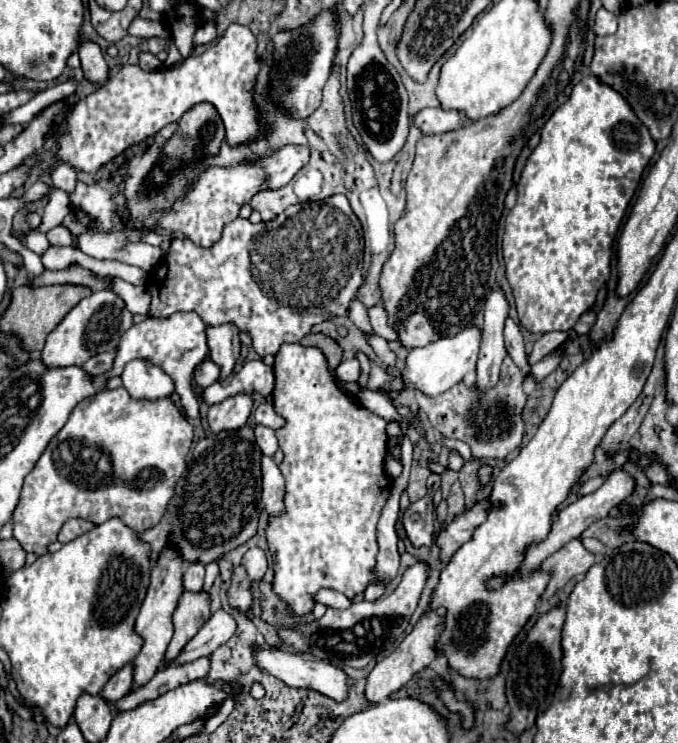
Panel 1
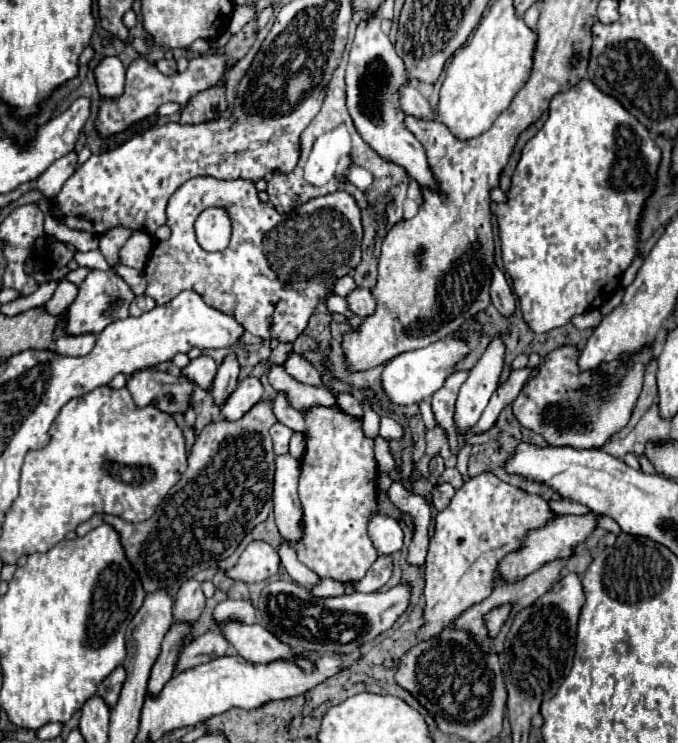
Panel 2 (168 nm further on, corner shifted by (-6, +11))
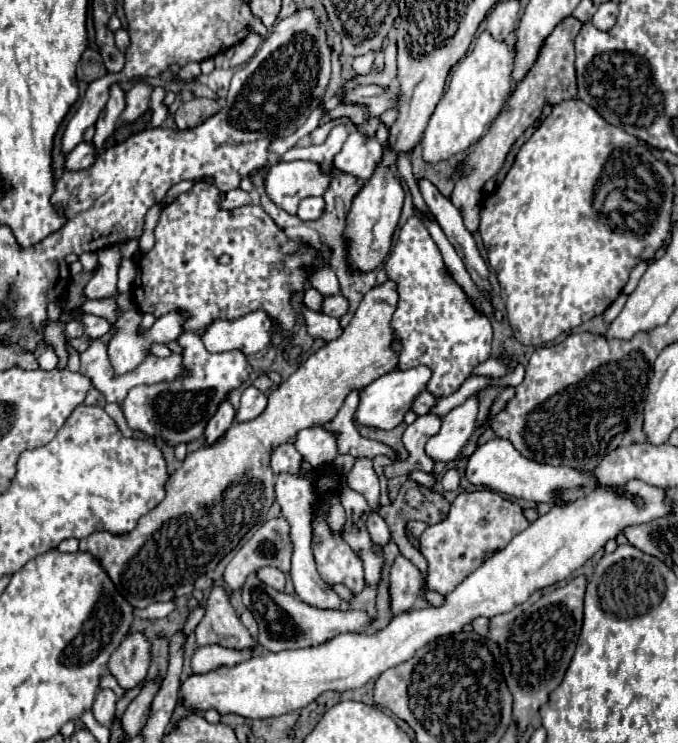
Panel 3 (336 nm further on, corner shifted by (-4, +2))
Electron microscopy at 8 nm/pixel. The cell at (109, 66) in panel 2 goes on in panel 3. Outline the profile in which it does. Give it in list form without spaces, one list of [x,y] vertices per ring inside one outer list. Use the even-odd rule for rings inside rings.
[[[113,83],[111,89],[109,89],[109,101],[107,101],[103,113],[99,115],[97,123],[95,123],[93,147],[95,147],[97,151],[101,151],[105,139],[113,133],[115,123],[117,123],[121,111],[123,111],[123,107],[125,107],[125,93],[123,93],[123,89],[121,89],[117,83]]]

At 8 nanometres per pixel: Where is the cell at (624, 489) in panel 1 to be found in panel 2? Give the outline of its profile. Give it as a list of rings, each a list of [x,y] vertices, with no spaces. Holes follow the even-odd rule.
[[[485,472],[475,478],[469,478],[451,498],[451,504],[435,516],[435,530],[429,540],[429,550],[427,550],[427,562],[425,562],[425,626],[419,630],[421,640],[429,640],[431,636],[437,636],[443,628],[451,626],[455,616],[459,612],[467,610],[469,606],[477,604],[479,600],[485,600],[491,590],[495,588],[495,564],[507,554],[519,548],[523,542],[523,536],[531,528],[543,526],[553,512],[549,510],[547,502],[537,496],[529,494],[521,488],[515,488],[511,484],[501,482],[497,476]]]

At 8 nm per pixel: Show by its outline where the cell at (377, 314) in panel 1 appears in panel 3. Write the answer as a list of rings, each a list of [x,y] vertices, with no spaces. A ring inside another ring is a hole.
[[[335,295],[335,297],[325,297],[323,301],[323,313],[331,315],[331,317],[343,317],[349,311],[349,299],[343,295]]]

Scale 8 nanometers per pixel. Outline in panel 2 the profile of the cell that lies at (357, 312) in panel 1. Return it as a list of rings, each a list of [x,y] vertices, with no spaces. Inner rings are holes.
[[[347,274],[343,278],[339,278],[335,282],[335,288],[333,288],[333,294],[339,294],[339,296],[347,296],[347,292],[351,292],[351,288],[357,288],[355,282],[353,282],[353,276]]]

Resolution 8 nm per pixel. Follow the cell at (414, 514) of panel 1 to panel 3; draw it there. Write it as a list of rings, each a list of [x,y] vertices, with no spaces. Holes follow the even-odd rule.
[[[397,557],[391,567],[391,609],[393,613],[409,611],[421,589],[421,571],[405,557]]]

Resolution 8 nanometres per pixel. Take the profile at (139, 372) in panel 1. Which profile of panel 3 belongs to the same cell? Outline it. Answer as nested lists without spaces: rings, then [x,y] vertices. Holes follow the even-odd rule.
[[[183,333],[179,343],[193,343],[193,373],[173,383],[139,385],[129,391],[121,409],[131,429],[143,431],[145,435],[165,439],[171,445],[189,443],[199,439],[205,431],[205,423],[213,417],[217,405],[227,397],[227,391],[239,387],[249,377],[249,363],[241,351],[209,353],[203,341],[195,333]]]

